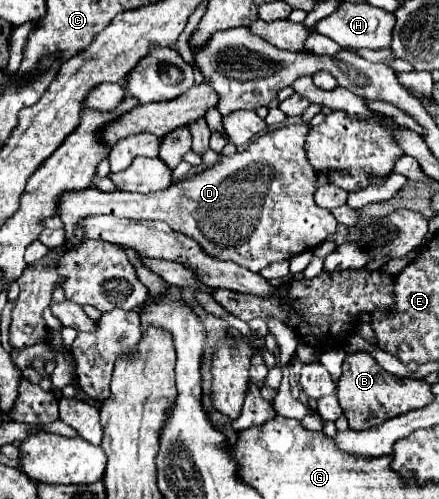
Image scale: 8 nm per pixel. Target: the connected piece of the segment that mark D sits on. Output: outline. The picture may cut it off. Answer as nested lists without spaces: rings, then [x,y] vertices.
[[[298,123],[292,127],[278,127],[274,131],[264,133],[256,141],[252,141],[246,151],[238,151],[232,157],[222,157],[214,167],[204,169],[196,175],[188,175],[182,181],[172,183],[164,191],[156,193],[126,193],[126,191],[114,191],[114,193],[102,193],[98,189],[84,189],[84,191],[72,191],[64,193],[58,203],[58,217],[62,219],[66,231],[65,240],[72,248],[78,247],[82,240],[78,240],[74,234],[75,225],[90,215],[116,215],[124,219],[152,219],[152,221],[164,221],[174,231],[184,233],[192,237],[210,257],[216,257],[220,261],[234,261],[250,271],[260,271],[268,267],[274,261],[288,261],[294,255],[314,249],[322,241],[326,241],[330,235],[336,233],[336,219],[328,209],[322,209],[314,203],[314,191],[318,187],[318,177],[312,165],[308,163],[304,155],[304,143],[306,135],[310,131],[308,123]]]

